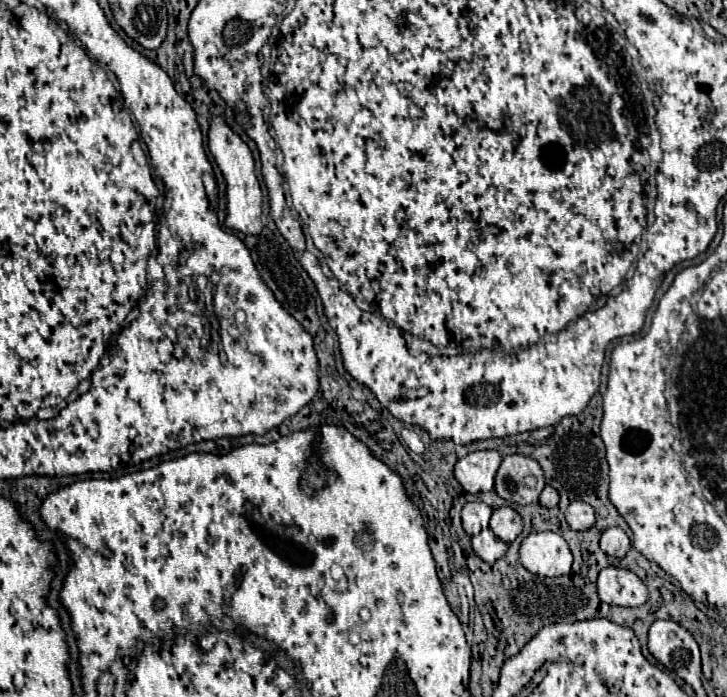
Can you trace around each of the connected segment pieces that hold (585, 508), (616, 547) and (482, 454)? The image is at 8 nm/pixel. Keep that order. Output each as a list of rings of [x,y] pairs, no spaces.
[[[575,500],[565,510],[565,518],[573,530],[587,530],[595,524],[595,510],[583,500]]]
[[[607,528],[601,536],[601,550],[607,556],[621,558],[631,550],[631,542],[629,542],[627,534],[621,528]]]
[[[495,450],[471,452],[457,460],[455,478],[469,494],[493,490],[493,478],[501,464],[501,456]]]

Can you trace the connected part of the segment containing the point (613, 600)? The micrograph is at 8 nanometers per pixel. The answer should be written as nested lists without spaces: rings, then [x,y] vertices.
[[[607,566],[601,570],[597,590],[603,602],[617,606],[641,606],[649,598],[643,580],[635,572],[619,566]]]

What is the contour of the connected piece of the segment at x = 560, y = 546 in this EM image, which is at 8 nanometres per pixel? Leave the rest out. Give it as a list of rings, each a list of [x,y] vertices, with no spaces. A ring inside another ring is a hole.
[[[533,532],[521,542],[523,566],[539,576],[565,576],[571,572],[573,556],[569,544],[555,532]]]

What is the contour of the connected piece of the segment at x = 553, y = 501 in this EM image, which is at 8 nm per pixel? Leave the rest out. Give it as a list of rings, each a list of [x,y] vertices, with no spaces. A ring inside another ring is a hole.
[[[545,486],[545,490],[541,492],[541,498],[539,498],[539,504],[545,508],[555,508],[559,504],[557,490],[553,486]]]

